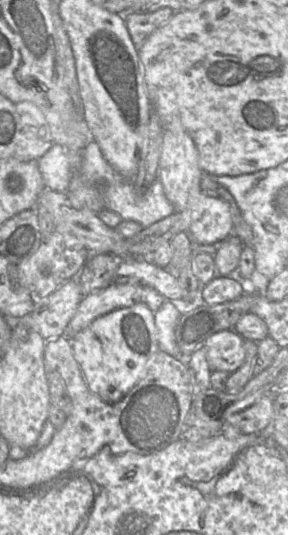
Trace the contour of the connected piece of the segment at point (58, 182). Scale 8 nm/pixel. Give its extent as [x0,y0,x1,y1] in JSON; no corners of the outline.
[37,144,72,194]

